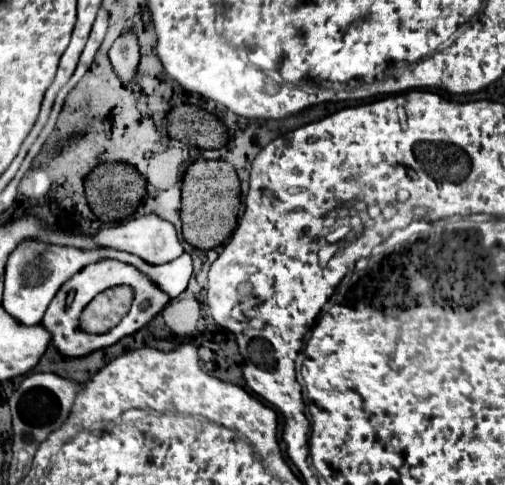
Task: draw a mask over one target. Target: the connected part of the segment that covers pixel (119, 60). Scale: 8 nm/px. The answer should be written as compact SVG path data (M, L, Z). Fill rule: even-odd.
M122 33L110 49L110 61L112 61L118 77L122 81L130 81L138 67L138 61L140 61L138 39L132 33Z

